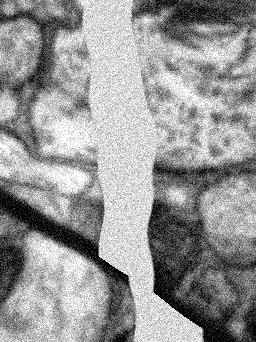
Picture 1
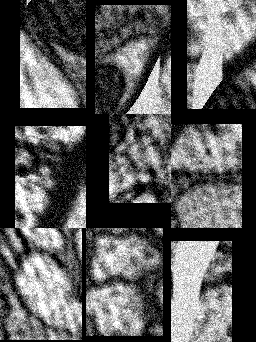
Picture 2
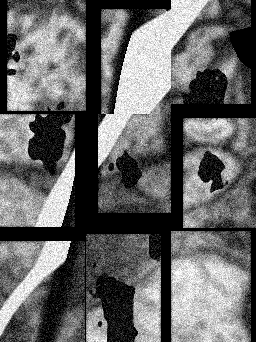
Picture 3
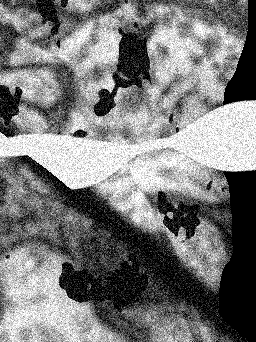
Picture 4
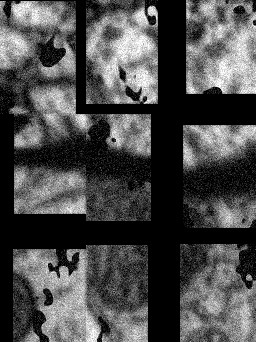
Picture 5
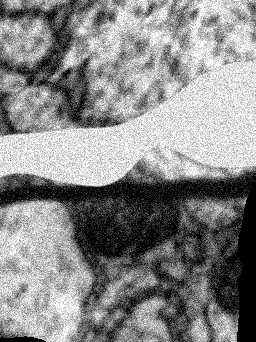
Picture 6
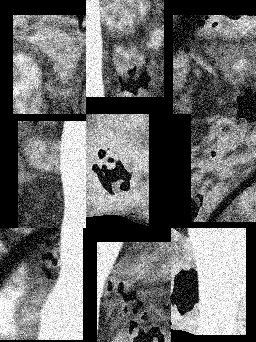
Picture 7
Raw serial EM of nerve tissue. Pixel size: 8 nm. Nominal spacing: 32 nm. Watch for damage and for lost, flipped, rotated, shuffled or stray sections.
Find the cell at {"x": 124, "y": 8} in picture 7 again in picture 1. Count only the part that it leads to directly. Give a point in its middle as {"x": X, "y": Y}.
{"x": 18, "y": 48}

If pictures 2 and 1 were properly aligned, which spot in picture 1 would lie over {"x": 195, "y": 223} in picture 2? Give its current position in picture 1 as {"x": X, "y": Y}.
{"x": 221, "y": 219}

